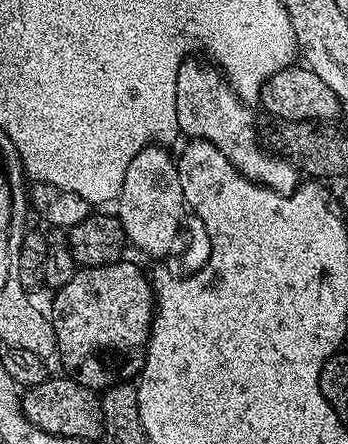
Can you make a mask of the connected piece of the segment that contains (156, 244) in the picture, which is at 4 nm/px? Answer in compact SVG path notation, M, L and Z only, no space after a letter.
M150 146L139 150L135 158L131 158L131 166L127 166L127 174L123 178L121 195L116 201L116 215L119 217L125 239L130 245L142 248L149 256L165 256L173 248L173 243L177 240L177 231L181 228L181 207L187 204L183 194L183 186L179 182L177 173L177 162L174 153L169 153L170 149L165 146Z

